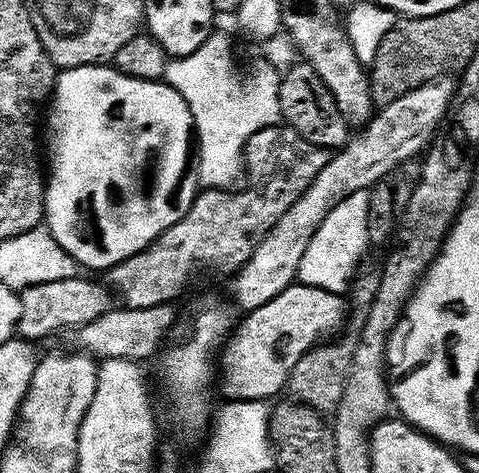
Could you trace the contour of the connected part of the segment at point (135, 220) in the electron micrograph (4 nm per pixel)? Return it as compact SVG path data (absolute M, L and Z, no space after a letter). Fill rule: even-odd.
M103 62L82 64L76 68L64 68L56 75L55 87L49 97L49 107L45 112L45 120L46 116L47 152L51 155L51 172L49 168L43 193L45 227L57 242L57 246L61 246L61 250L68 252L75 263L84 269L106 270L112 268L117 262L137 254L142 248L153 243L165 230L169 230L169 226L176 224L189 210L191 203L195 201L197 181L196 173L191 169L193 164L193 125L190 106L187 104L186 98L170 85L158 80L138 80L132 76L126 76L114 66L108 66Z

